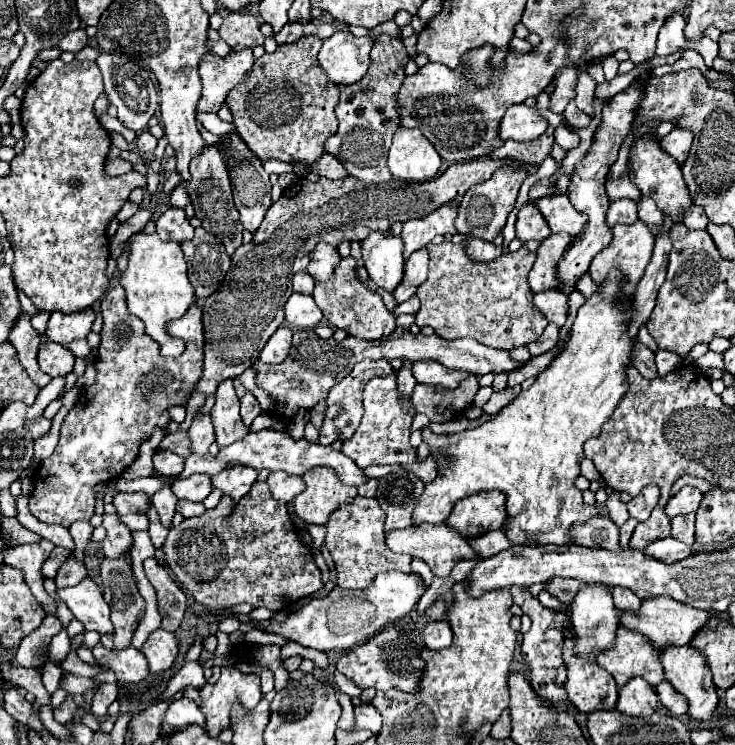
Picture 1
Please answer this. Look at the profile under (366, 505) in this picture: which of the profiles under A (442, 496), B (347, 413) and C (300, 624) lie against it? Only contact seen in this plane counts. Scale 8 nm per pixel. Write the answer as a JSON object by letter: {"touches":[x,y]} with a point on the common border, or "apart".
{"A":"apart","B":"apart","C":{"touches":[374,580]}}

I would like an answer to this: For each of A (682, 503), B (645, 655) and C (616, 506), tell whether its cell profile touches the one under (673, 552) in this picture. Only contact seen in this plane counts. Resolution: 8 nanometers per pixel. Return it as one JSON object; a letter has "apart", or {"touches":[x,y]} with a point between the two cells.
{"A":"apart","B":"apart","C":"apart"}

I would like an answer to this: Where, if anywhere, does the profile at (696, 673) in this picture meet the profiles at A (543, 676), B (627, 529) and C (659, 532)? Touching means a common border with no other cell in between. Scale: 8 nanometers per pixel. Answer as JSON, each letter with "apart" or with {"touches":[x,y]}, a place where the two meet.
{"A":"apart","B":"apart","C":"apart"}

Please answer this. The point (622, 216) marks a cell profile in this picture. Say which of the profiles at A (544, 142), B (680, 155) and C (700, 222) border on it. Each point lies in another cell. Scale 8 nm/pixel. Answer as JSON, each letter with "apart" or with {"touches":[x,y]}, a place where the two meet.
{"A":"apart","B":"apart","C":"apart"}

